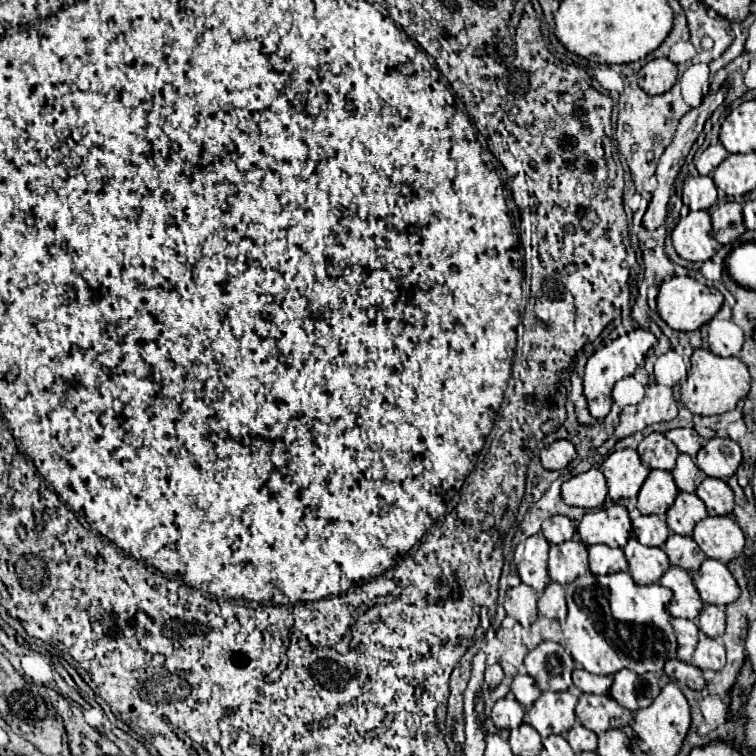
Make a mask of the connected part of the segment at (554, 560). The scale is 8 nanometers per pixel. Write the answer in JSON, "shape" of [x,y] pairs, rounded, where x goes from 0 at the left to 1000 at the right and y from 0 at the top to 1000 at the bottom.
{"shape":[[[750,714],[745,720],[729,720],[726,762],[731,770],[753,772],[776,751],[776,722],[771,717]]]}

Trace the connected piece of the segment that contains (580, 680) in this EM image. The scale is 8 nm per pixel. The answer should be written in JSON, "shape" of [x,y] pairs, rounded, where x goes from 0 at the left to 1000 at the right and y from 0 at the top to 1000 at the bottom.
{"shape":[[[763,884],[763,886],[758,889],[758,905],[761,905],[769,915],[803,918],[808,902],[811,902],[808,894],[790,894],[790,892],[774,889],[774,886],[769,886],[769,884]]]}

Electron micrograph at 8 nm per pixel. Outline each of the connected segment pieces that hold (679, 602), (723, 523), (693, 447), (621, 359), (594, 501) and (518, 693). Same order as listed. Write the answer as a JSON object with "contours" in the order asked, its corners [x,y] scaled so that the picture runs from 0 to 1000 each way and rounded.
{"contours":[[[[888,749],[877,765],[872,767],[874,775],[890,780],[890,791],[885,799],[885,810],[893,817],[909,817],[909,820],[919,820],[930,804],[930,796],[925,791],[925,783],[911,762],[909,754]]],[[[935,683],[919,696],[917,714],[935,733],[954,743],[967,743],[983,730],[985,706],[964,683]]],[[[893,566],[893,569],[885,569],[880,577],[896,590],[898,598],[911,601],[914,606],[917,606],[917,603],[925,598],[925,593],[927,593],[927,579],[925,579],[925,574],[917,571],[914,566]]],[[[841,434],[837,439],[829,439],[827,444],[819,444],[816,450],[806,452],[800,460],[795,460],[792,466],[787,466],[774,484],[774,497],[771,497],[771,511],[774,511],[774,524],[776,524],[776,534],[779,534],[779,545],[784,553],[798,556],[806,542],[808,542],[808,516],[813,511],[816,503],[835,497],[840,492],[840,487],[848,481],[848,476],[853,474],[856,463],[864,460],[869,452],[869,447],[851,434]]],[[[782,619],[758,630],[742,640],[742,659],[750,669],[766,669],[774,675],[795,672],[803,659],[803,638],[792,619]]],[[[684,892],[679,897],[676,915],[684,923],[684,929],[689,934],[694,934],[694,937],[700,937],[710,926],[710,921],[716,918],[716,913],[710,910],[710,905],[705,905],[705,897],[697,894],[697,892]]]]}

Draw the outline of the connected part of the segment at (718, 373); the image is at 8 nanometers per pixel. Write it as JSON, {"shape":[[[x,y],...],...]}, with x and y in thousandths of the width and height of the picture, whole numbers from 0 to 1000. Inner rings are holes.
{"shape":[[[922,460],[914,471],[914,492],[901,511],[901,532],[925,550],[946,550],[959,548],[975,537],[978,529],[993,513],[993,497],[988,484],[978,474],[954,474],[938,463]]]}

